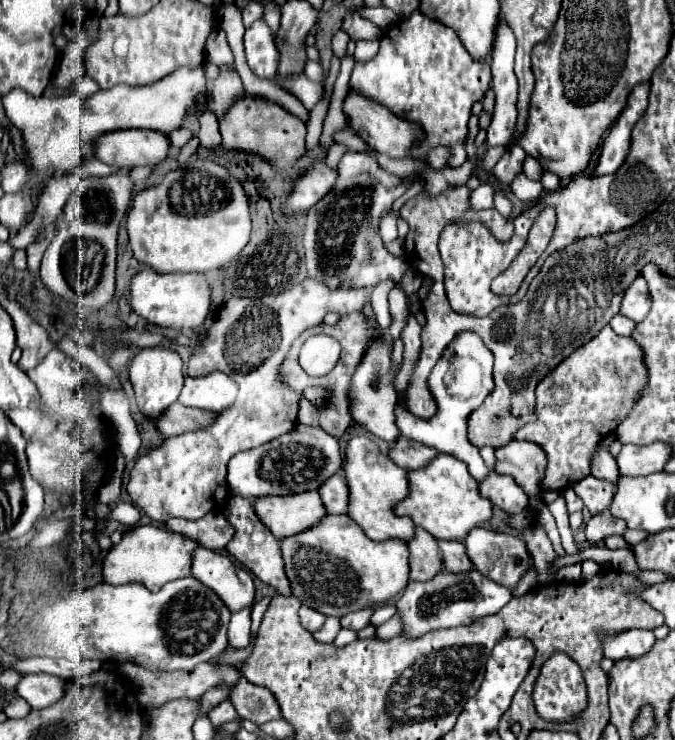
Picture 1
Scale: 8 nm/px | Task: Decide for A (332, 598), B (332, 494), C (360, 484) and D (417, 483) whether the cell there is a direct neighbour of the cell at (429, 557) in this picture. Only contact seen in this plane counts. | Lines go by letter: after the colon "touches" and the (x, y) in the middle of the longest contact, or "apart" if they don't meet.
A: touches (408, 561)
B: apart
C: touches (413, 535)
D: touches (427, 532)

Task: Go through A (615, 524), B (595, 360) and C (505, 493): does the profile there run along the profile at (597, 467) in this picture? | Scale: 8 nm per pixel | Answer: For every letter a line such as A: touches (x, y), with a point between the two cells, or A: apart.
A: apart
B: touches (590, 458)
C: apart

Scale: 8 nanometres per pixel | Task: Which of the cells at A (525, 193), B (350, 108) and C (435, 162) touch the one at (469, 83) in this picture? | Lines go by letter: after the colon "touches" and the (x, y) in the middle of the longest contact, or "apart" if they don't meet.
A: apart
B: touches (394, 113)
C: touches (439, 147)

